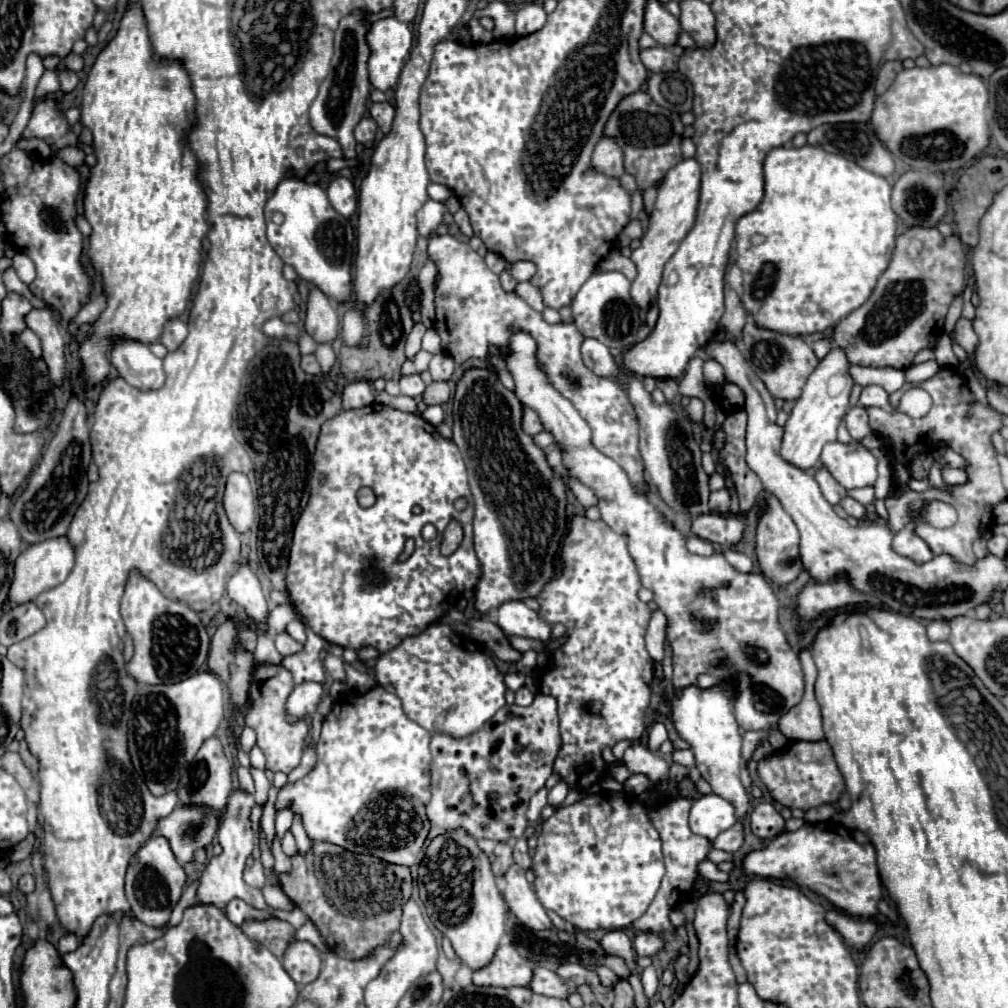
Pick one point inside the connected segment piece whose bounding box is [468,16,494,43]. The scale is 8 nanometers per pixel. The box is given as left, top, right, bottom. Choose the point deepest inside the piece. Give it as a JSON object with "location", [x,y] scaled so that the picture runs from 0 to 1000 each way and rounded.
{"location":[475,35]}

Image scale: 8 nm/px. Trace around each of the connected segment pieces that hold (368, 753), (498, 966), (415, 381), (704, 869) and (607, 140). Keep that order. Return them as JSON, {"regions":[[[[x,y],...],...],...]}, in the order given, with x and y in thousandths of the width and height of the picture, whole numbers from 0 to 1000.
{"regions":[[[[371,681],[363,688],[343,688],[331,696],[329,706],[321,714],[312,764],[278,782],[272,798],[274,806],[288,802],[298,810],[310,835],[327,835],[387,857],[409,859],[427,825],[427,815],[423,812],[423,798],[427,794],[427,732],[429,728],[423,722],[417,722],[417,718],[401,708],[397,692],[389,687]]],[[[508,937],[496,938],[488,954],[470,964],[470,976],[472,978],[524,978],[528,972],[528,958],[526,954],[512,944]]],[[[399,373],[397,375],[397,387],[401,393],[409,393],[409,395],[417,395],[421,391],[423,381],[417,377],[417,373]]],[[[700,853],[700,855],[694,857],[694,867],[696,867],[700,873],[704,873],[704,875],[716,875],[716,877],[722,877],[722,875],[724,875],[722,865],[716,865],[716,863],[712,861],[712,857],[708,857],[708,855],[704,855],[704,853]]],[[[599,135],[591,143],[589,153],[587,153],[587,165],[589,169],[601,175],[615,177],[619,173],[619,153],[609,135]]]]}

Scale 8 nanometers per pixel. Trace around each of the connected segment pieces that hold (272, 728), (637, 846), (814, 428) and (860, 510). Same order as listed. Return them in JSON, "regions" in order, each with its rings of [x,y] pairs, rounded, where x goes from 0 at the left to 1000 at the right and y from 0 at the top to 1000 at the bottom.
{"regions":[[[[256,659],[252,663],[250,669],[250,681],[246,687],[246,694],[248,694],[248,706],[242,710],[244,720],[250,722],[256,730],[256,742],[262,746],[264,750],[264,762],[274,766],[288,766],[298,758],[300,752],[300,740],[304,736],[306,730],[306,714],[286,714],[286,706],[284,706],[284,694],[290,688],[290,683],[294,681],[290,669],[278,661],[278,659]]],[[[599,784],[595,788],[583,788],[581,792],[565,798],[565,800],[558,800],[554,802],[542,815],[540,815],[540,821],[534,829],[534,839],[532,839],[532,847],[530,847],[530,857],[528,857],[528,863],[532,867],[532,873],[530,873],[530,881],[532,881],[532,889],[536,893],[536,897],[542,901],[542,903],[548,903],[552,905],[556,911],[560,911],[562,915],[569,917],[571,921],[575,923],[617,923],[621,919],[627,919],[629,913],[633,913],[645,899],[645,895],[649,893],[653,881],[655,881],[655,875],[661,867],[661,861],[659,861],[659,849],[657,849],[657,835],[655,835],[655,827],[651,825],[651,821],[647,819],[643,808],[641,808],[641,802],[625,788],[621,786],[605,786],[605,784]]],[[[825,345],[821,353],[812,361],[812,365],[804,371],[796,393],[790,397],[790,403],[784,409],[784,415],[778,423],[778,433],[776,433],[776,442],[774,442],[774,452],[794,464],[794,466],[804,466],[812,462],[813,458],[813,448],[817,440],[829,437],[829,425],[833,415],[841,407],[841,393],[847,383],[845,375],[841,373],[841,355],[835,349],[835,345]]],[[[839,492],[837,496],[833,496],[833,502],[839,506],[839,510],[841,510],[841,512],[847,512],[849,516],[853,516],[853,514],[859,510],[857,502],[855,502],[853,498],[849,498],[847,494],[843,494],[843,492]]]]}

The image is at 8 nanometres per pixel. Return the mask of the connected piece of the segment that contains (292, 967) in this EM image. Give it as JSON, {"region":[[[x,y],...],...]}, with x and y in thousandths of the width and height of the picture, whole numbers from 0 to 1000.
{"region":[[[290,935],[280,952],[284,964],[294,976],[308,976],[319,960],[319,946],[308,935]]]}

